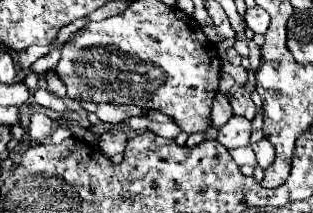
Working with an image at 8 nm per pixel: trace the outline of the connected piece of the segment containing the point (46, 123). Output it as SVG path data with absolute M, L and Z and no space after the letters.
M33 113L31 123L29 123L29 131L27 131L27 141L31 145L39 143L47 135L51 135L51 131L53 131L53 121L45 113Z

